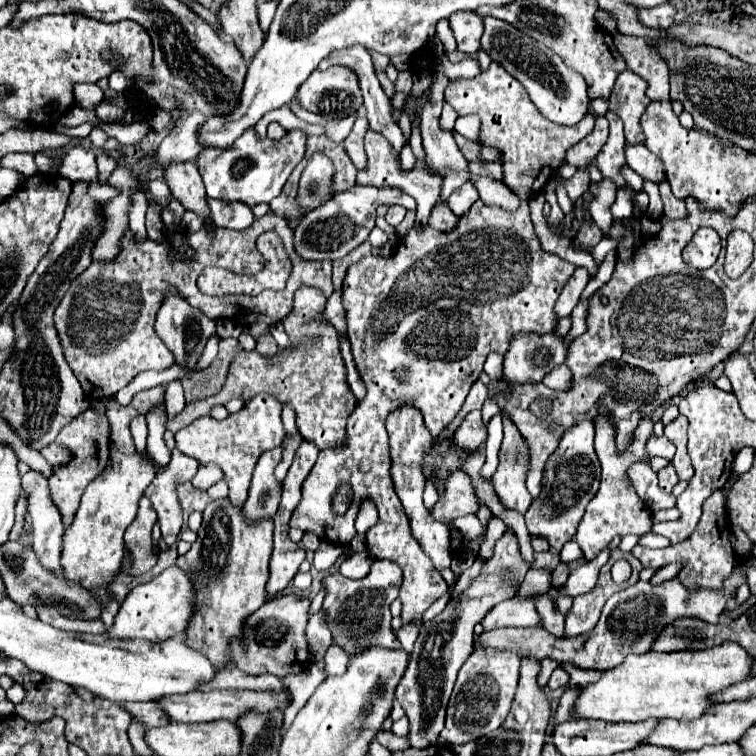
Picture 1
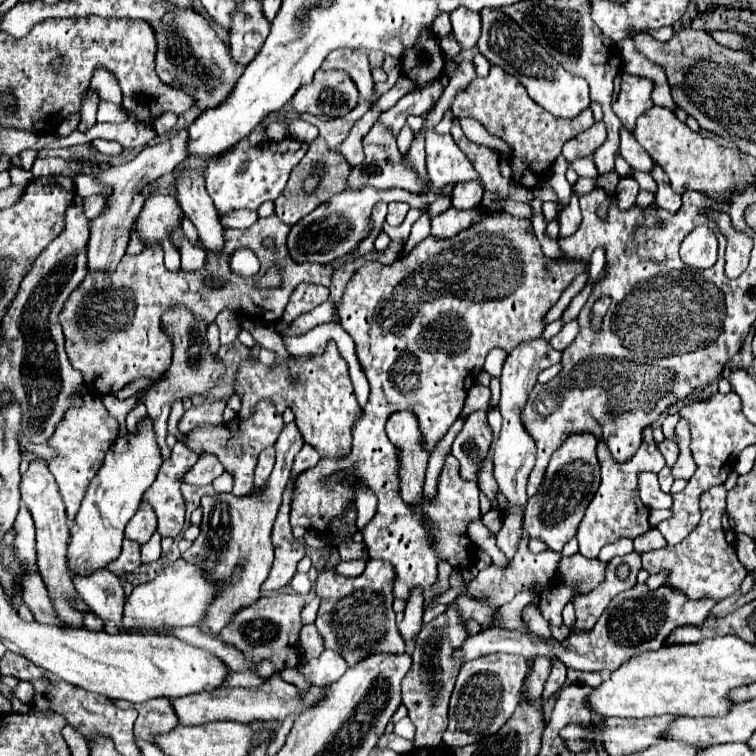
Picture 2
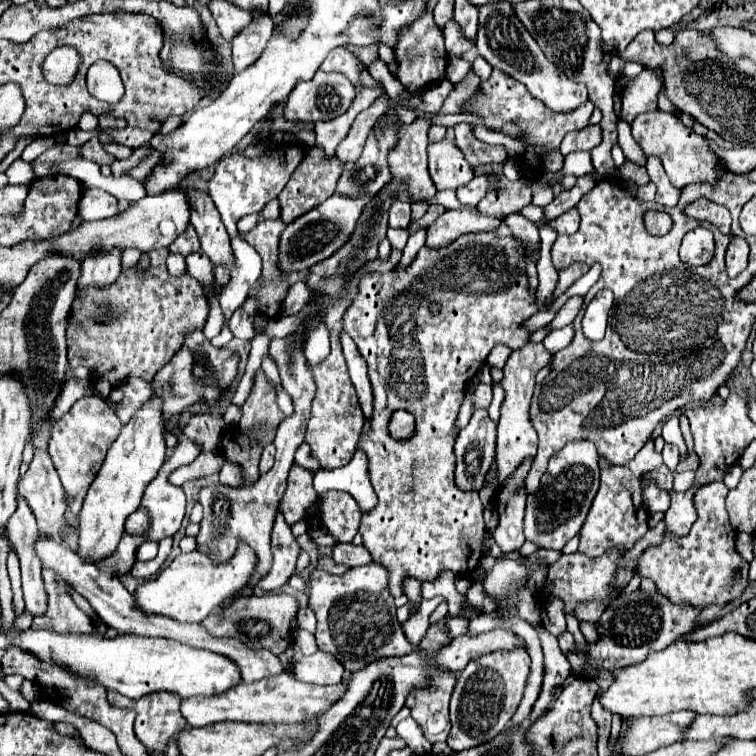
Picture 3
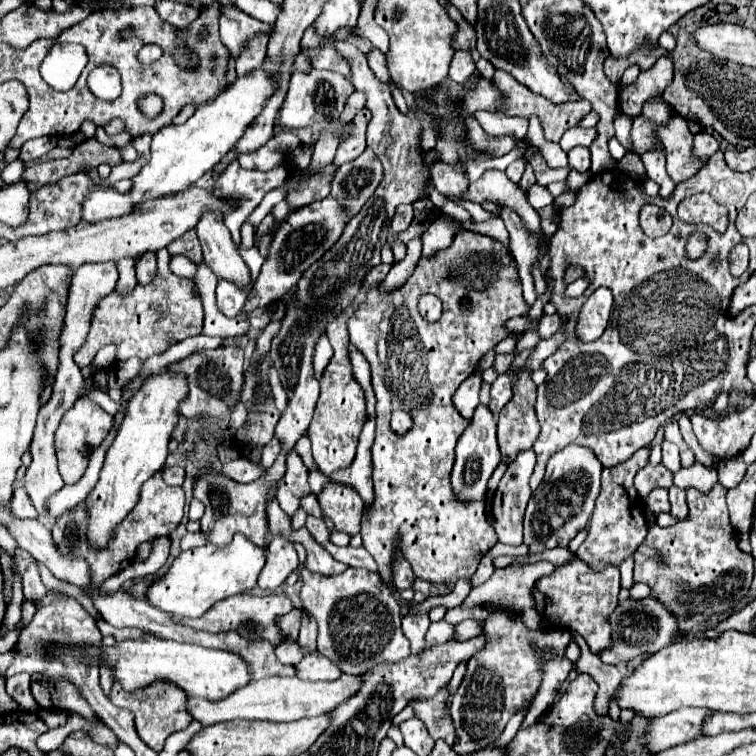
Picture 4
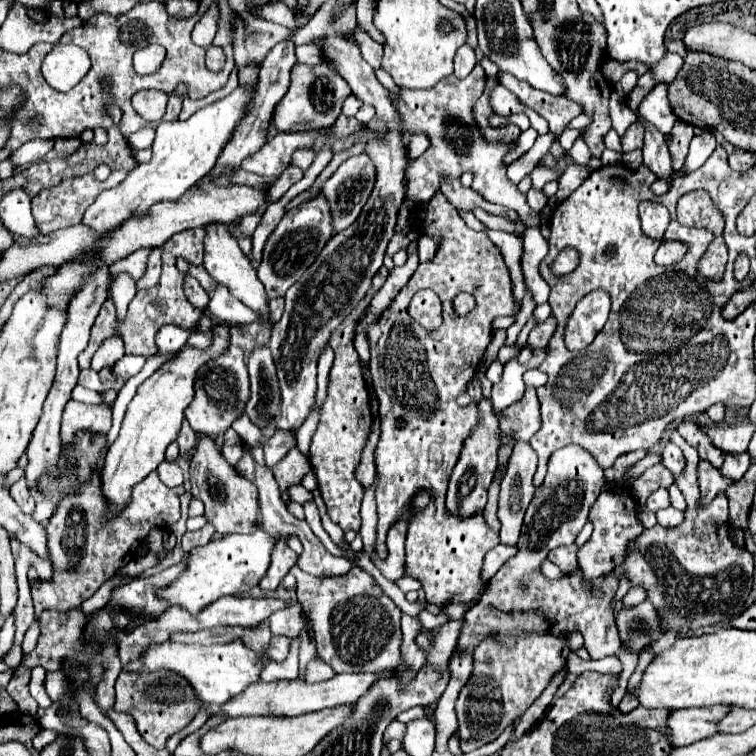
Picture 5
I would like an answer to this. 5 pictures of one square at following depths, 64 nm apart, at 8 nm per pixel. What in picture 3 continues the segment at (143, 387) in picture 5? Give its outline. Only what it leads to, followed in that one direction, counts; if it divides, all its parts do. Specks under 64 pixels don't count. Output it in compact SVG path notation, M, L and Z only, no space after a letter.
M152 396L146 406L132 416L132 420L122 428L116 442L108 448L102 468L98 470L94 482L88 488L82 510L78 514L76 548L76 554L88 564L96 564L116 552L118 542L124 534L126 518L140 506L146 486L154 480L166 460L164 420L160 406L162 400L158 396Z

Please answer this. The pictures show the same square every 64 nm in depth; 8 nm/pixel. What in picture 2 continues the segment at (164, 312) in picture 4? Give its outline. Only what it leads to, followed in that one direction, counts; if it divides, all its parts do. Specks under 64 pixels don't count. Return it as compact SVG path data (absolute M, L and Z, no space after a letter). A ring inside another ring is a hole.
M272 214L268 218L258 218L256 224L252 224L246 230L224 230L222 250L220 252L204 250L206 264L196 272L166 270L164 252L160 244L154 244L154 246L144 246L144 250L136 256L124 254L122 262L114 268L114 272L104 270L104 272L86 274L80 286L66 300L58 316L58 322L62 324L62 330L64 330L68 360L84 376L84 384L88 392L94 396L112 394L122 390L126 384L134 382L136 378L142 378L142 376L160 378L164 370L170 368L172 348L160 324L162 310L166 310L166 306L170 304L188 306L206 324L212 324L214 318L226 308L232 310L234 314L242 314L242 318L276 324L282 318L284 308L290 300L290 294L298 284L308 282L308 284L322 284L328 288L332 278L330 266L294 262L288 256L288 248L286 248L288 232L290 232L290 226L286 226L278 216ZM268 236L276 238L274 252L262 246L262 240ZM238 248L250 248L258 256L260 260L258 276L262 276L270 268L272 262L282 264L284 268L282 288L254 290L256 278L250 278L248 286L234 290L232 288L234 274L230 270L230 258ZM208 274L222 276L228 280L228 284L222 290L206 290L202 286L202 280ZM130 306L132 306L132 316L130 316Z

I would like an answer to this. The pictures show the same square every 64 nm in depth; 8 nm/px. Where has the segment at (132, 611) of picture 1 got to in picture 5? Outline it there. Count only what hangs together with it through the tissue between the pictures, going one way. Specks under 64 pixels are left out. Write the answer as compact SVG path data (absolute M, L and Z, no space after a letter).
M258 528L254 534L230 534L222 540L212 540L202 548L192 548L186 556L186 570L166 588L156 590L156 596L170 606L180 606L190 614L198 614L222 596L248 592L258 586L258 580L270 566L270 554L276 540L278 538L264 532L264 528Z

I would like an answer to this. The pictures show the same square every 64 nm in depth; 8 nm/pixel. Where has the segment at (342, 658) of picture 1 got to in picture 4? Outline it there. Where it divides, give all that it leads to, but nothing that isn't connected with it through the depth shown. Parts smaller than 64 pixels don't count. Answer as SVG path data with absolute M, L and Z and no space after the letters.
M308 654L296 666L296 676L302 680L338 680L342 670L322 654Z

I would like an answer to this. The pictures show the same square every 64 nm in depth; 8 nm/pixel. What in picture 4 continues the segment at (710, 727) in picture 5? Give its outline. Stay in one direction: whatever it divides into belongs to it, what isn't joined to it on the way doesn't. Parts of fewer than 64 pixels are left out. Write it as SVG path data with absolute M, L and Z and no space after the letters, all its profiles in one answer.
M676 710L674 714L652 718L650 726L644 730L646 750L656 754L658 750L698 738L702 718L706 718L706 714L710 714L710 710Z

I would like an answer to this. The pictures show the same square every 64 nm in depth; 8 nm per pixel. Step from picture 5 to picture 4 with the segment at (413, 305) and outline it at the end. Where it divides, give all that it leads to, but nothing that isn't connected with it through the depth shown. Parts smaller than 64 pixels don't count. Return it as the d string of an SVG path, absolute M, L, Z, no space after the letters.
M432 294L423 295L417 307L420 314L424 314L424 318L430 320L430 322L436 322L436 320L440 318L442 302L440 302L436 296L432 296Z

